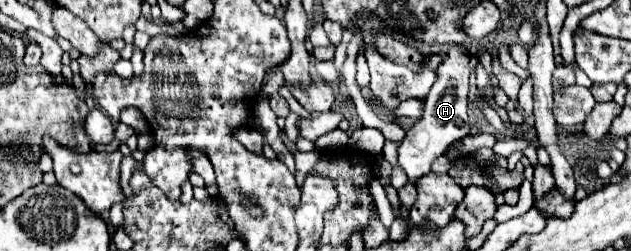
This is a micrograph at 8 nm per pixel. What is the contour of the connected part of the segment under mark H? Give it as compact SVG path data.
M451 47L447 59L435 69L437 79L425 99L423 117L407 131L403 143L399 145L399 163L411 181L417 181L431 171L433 159L445 153L445 149L469 135L467 117L467 95L469 95L469 55L463 47Z

